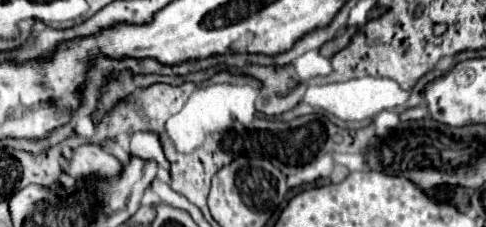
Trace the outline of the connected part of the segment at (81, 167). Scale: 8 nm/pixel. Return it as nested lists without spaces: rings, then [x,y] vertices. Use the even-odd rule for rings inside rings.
[[[84,143],[72,151],[72,159],[68,159],[68,175],[74,179],[82,177],[112,177],[122,171],[122,165],[116,157],[106,153],[100,145]]]

